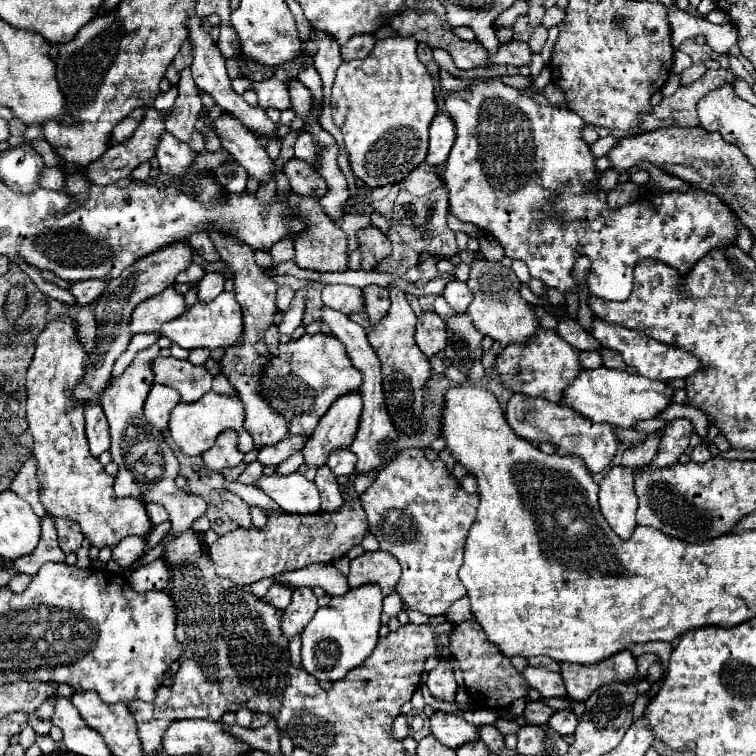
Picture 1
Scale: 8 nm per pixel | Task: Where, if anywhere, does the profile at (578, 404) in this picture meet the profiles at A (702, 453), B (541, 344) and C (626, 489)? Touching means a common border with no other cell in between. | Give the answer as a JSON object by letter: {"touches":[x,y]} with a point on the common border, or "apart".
{"A":"apart","B":{"touches":[569,385]},"C":"apart"}

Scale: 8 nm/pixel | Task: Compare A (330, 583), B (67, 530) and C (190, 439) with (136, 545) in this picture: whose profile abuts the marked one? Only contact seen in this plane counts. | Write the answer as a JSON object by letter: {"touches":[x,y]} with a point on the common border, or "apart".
{"A":"apart","B":"apart","C":"apart"}

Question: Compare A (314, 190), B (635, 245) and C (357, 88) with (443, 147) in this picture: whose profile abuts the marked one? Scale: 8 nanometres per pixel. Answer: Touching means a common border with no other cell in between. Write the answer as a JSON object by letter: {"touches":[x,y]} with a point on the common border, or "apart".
{"A":"apart","B":{"touches":[455,133]},"C":{"touches":[428,134]}}

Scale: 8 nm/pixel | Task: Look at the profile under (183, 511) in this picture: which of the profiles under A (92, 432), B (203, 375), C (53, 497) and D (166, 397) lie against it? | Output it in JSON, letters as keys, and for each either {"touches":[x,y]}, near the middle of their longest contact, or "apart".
{"A":{"touches":[107,423]},"B":{"touches":[151,368]},"C":{"touches":[125,496]},"D":{"touches":[143,404]}}

